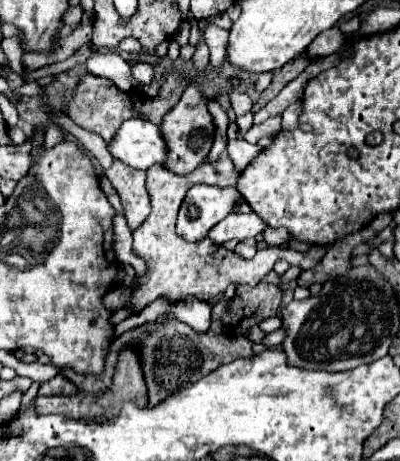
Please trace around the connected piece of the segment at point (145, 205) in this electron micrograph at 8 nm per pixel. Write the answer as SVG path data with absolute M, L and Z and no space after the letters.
M114 162L112 168L106 170L106 178L112 182L112 186L120 196L130 230L136 230L150 214L150 200L144 186L146 172L130 170L130 166L122 162Z

